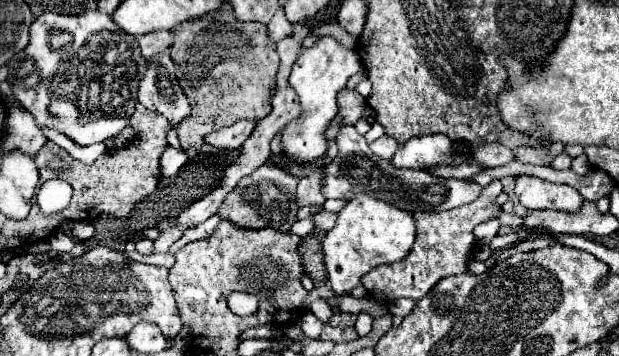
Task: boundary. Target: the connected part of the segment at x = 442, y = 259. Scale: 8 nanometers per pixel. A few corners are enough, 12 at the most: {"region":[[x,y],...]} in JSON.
{"region":[[493,180],[447,212],[415,212],[417,240],[363,276],[383,304],[463,274],[475,226],[497,218]]}

